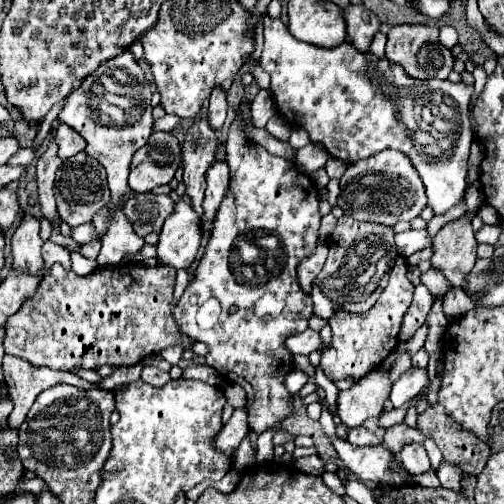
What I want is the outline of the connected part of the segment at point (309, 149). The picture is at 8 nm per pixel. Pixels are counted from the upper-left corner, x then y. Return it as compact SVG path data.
M310 143L310 145L302 147L302 149L298 149L296 165L298 165L298 169L300 169L302 173L312 175L316 169L320 169L320 167L326 165L328 157L330 157L330 155L328 155L326 149L322 149L322 147L316 145L316 143Z

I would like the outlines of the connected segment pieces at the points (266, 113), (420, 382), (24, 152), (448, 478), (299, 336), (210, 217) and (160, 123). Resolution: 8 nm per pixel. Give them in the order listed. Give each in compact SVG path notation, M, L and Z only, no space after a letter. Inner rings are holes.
M260 91L252 101L252 119L256 127L266 127L268 119L276 113L276 106L270 91Z
M410 369L410 371L406 371L396 381L396 385L392 387L392 393L390 393L392 405L394 407L402 407L410 399L414 399L424 389L426 381L428 381L428 375L426 375L424 369Z
M18 149L12 157L10 157L10 165L30 165L36 159L36 149Z
M442 461L442 465L438 467L436 475L438 475L440 483L446 485L448 489L460 489L460 475L462 475L462 471L458 467L452 467L452 465Z
M306 329L302 333L294 333L292 337L286 337L284 347L292 353L292 355L310 355L314 349L318 349L322 343L320 335L312 329Z
M216 161L210 169L208 169L208 187L206 187L206 197L202 203L204 209L204 217L202 223L210 223L214 221L220 201L224 201L224 193L228 191L228 181L230 181L230 171L228 165L224 161Z
M164 115L162 119L158 119L154 123L154 129L156 131L172 131L178 123L180 123L180 117L176 117L176 115Z

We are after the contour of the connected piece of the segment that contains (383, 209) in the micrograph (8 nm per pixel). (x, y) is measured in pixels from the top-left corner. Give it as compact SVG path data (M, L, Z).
M384 149L346 167L346 173L340 177L338 207L358 221L394 225L398 221L412 221L418 217L426 207L426 195L418 171L412 167L410 159L396 149Z

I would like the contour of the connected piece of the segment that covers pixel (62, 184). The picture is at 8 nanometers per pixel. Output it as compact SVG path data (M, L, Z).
M84 151L76 153L74 157L66 159L66 161L60 165L60 169L56 171L54 191L56 191L58 211L60 211L62 219L64 219L70 227L90 223L92 217L96 215L96 211L102 209L102 207L110 201L108 185L106 185L106 181L104 181L104 167L100 165L100 161L96 161L94 157L88 157Z

